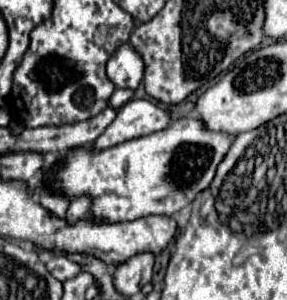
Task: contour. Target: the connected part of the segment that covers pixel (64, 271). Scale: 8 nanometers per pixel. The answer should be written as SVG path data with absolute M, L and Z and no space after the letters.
M53 257L53 259L49 259L49 261L45 263L45 267L47 267L47 271L49 271L55 279L59 279L61 283L67 281L67 279L71 279L71 277L75 277L75 275L81 271L79 265L73 263L73 261L69 261L67 257Z

